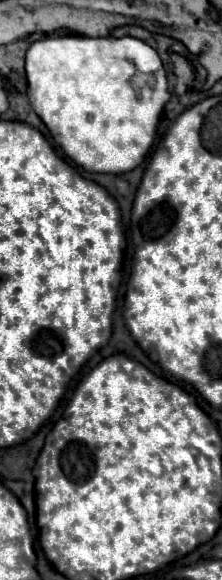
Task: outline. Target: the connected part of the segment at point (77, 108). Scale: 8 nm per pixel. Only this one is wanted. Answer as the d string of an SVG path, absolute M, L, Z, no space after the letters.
M48 36L30 46L26 54L26 78L34 112L42 118L64 154L88 172L124 174L134 170L154 144L160 112L170 100L162 60L154 48L132 36Z

